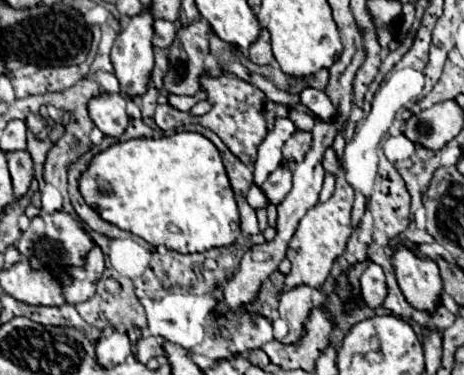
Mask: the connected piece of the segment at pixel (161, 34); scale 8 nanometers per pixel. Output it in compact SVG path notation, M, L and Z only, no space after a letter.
M154 19L154 39L152 45L160 49L168 49L176 37L176 25L166 19Z

